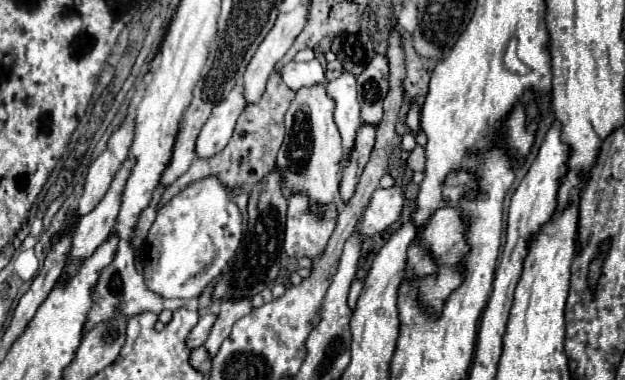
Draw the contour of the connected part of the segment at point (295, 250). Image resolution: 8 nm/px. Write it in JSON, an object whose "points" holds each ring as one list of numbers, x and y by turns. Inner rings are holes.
{"points":[[291,193,287,227,285,227,285,251,287,255,301,259,319,257,337,223,337,205,321,203,311,209,309,195]]}

